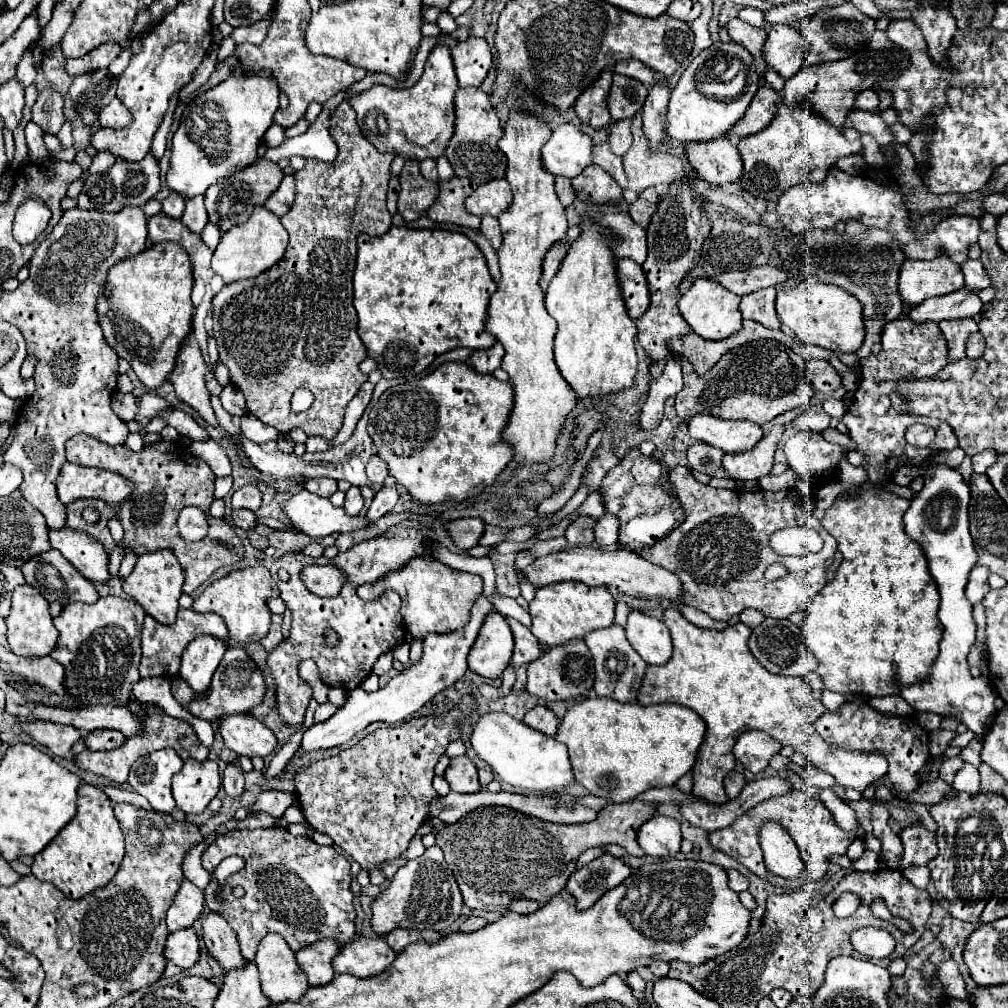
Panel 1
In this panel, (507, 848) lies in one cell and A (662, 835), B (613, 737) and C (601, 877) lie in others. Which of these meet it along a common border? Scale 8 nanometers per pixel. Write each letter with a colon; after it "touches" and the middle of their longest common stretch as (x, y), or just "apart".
A: touches (639, 830)
B: touches (623, 802)
C: touches (569, 878)

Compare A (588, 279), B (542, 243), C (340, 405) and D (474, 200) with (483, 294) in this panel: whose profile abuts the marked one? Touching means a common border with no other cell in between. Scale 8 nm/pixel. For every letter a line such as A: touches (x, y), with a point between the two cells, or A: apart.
A: apart
B: touches (486, 316)
C: touches (352, 284)
D: apart

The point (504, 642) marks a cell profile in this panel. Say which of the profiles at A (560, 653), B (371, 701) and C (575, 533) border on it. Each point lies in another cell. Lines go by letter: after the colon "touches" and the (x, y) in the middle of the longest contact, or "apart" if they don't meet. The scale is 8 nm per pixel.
A: apart
B: touches (475, 639)
C: apart

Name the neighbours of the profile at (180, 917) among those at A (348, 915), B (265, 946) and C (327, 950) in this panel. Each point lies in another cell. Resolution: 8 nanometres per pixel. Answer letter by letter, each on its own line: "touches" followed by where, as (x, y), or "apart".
A: touches (204, 900)
B: apart
C: apart

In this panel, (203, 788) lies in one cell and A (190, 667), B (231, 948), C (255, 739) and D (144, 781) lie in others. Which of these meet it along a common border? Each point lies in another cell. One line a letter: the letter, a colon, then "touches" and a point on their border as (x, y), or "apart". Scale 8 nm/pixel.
A: apart
B: apart
C: apart
D: touches (170, 784)

